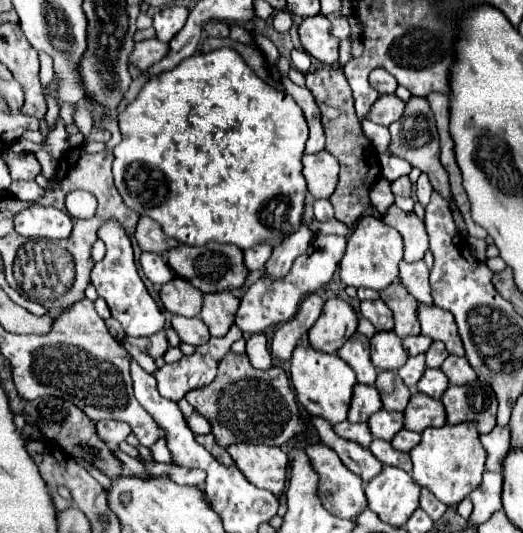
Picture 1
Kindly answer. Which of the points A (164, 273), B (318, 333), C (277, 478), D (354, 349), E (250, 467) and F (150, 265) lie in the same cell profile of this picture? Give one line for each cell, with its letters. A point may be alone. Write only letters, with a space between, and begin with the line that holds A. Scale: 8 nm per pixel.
A F
B
C E
D

